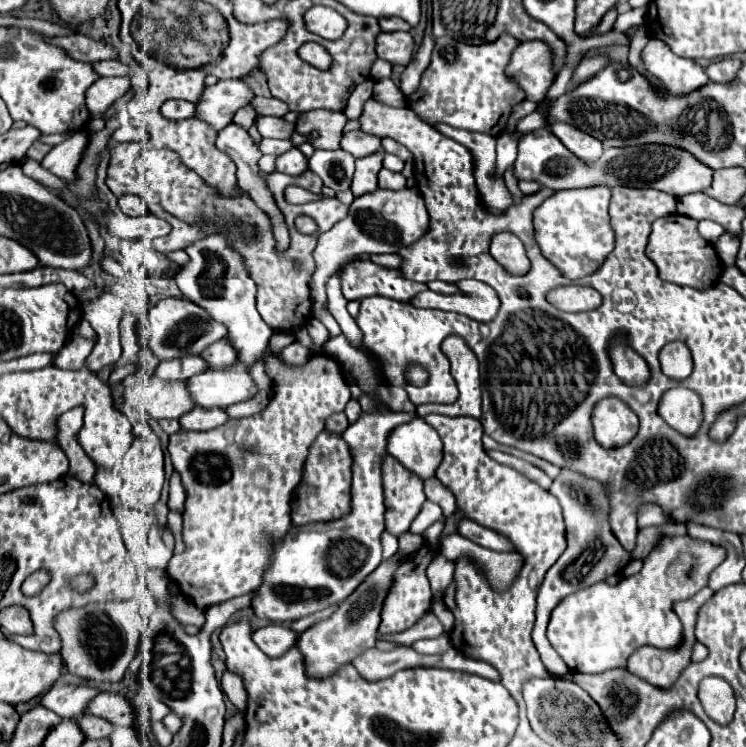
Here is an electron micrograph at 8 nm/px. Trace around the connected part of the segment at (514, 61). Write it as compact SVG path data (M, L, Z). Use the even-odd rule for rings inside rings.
M543 40L521 42L511 56L507 76L511 76L525 90L527 100L545 100L547 90L555 80L553 54L549 44Z

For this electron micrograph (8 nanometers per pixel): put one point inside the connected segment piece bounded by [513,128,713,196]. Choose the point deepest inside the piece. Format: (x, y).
(542, 158)

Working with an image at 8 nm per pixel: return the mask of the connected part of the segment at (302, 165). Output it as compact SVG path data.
M291 148L291 150L283 152L281 156L277 156L277 160L275 160L275 168L277 168L279 172L297 176L297 174L305 172L309 166L307 166L307 158L305 158L297 148Z

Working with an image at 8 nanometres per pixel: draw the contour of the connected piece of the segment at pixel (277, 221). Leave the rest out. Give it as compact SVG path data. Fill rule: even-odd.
M229 124L225 126L223 130L219 130L217 134L217 140L215 140L215 146L221 150L221 152L227 152L231 156L231 160L237 164L237 180L239 180L239 186L243 190L249 192L249 196L259 204L259 208L263 208L271 220L273 220L273 232L275 232L275 240L277 240L277 248L279 250L285 250L289 246L289 232L287 232L287 226L283 222L283 216L279 212L279 208L275 206L275 200L273 196L269 194L269 190L265 188L265 182L263 182L263 174L259 174L259 168L257 168L257 160L261 158L261 152L259 148L253 144L253 140L249 138L247 130L243 130L241 126L237 124Z

